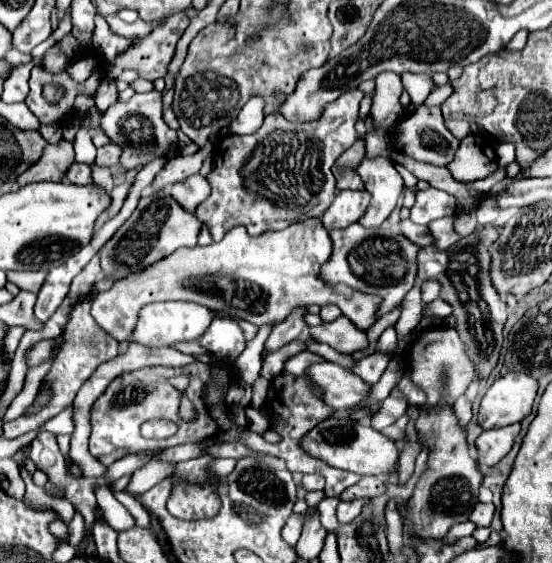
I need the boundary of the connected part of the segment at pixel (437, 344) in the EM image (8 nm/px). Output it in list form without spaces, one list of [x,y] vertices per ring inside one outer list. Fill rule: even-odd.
[[[437,327],[429,333],[423,333],[409,351],[409,365],[413,381],[427,393],[425,407],[435,407],[443,393],[449,393],[449,403],[453,403],[469,387],[475,375],[475,365],[467,357],[459,333],[451,327]],[[443,375],[447,375],[447,383],[443,383]]]

